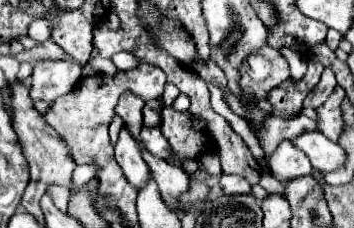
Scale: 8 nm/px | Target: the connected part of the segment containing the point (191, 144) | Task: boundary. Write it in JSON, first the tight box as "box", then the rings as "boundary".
{"box":[160,109,210,165],"boundary":[[[163,109],[160,129],[174,152],[166,161],[174,165],[180,165],[180,159],[198,159],[206,151],[206,145],[210,144],[210,138],[206,133],[194,129],[189,111]]]}

